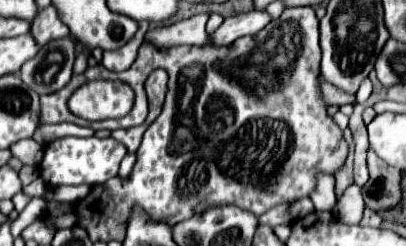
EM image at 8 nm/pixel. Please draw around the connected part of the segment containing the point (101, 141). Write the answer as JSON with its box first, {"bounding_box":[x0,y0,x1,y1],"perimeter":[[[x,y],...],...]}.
{"bounding_box":[39,138,127,186],"perimeter":[[[59,138],[45,146],[45,156],[39,166],[41,178],[49,186],[59,184],[103,184],[105,180],[117,176],[119,164],[127,148],[111,138]]]}

